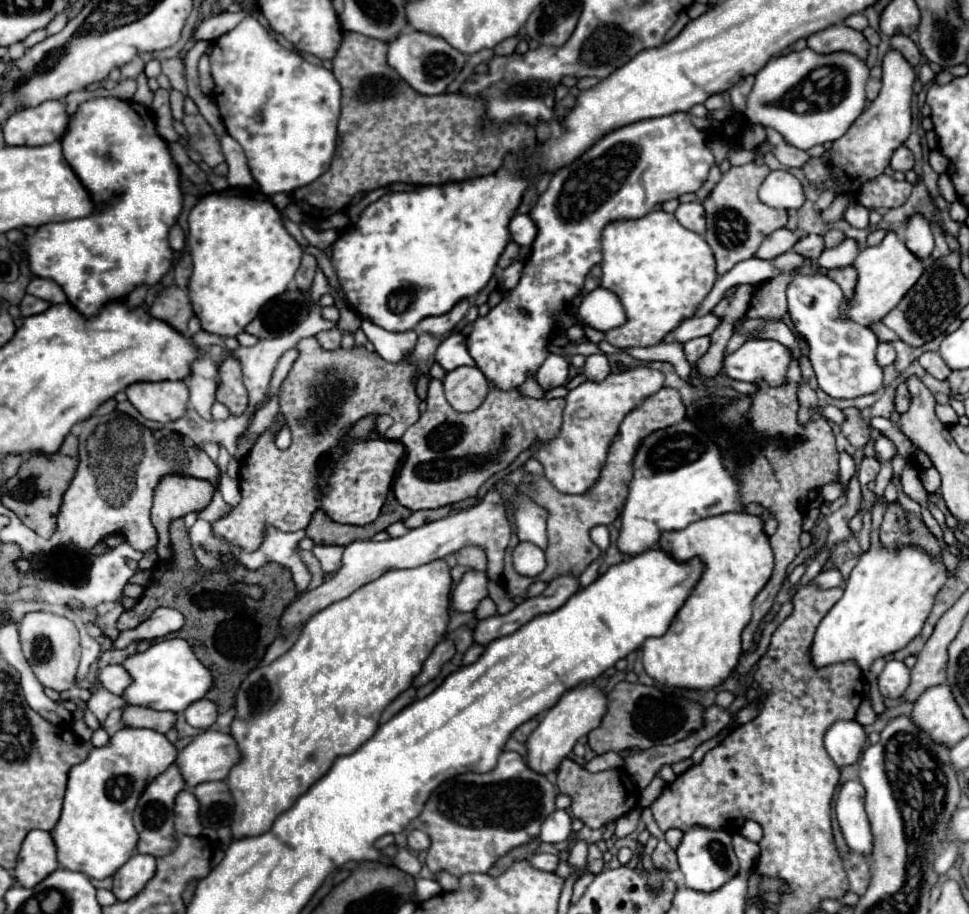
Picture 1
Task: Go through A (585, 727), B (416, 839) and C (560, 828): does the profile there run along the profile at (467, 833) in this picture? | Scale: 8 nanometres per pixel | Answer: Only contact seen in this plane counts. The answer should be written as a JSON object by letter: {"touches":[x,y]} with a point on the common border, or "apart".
{"A":{"touches":[531,768]},"B":{"touches":[425,834]},"C":{"touches":[543,821]}}

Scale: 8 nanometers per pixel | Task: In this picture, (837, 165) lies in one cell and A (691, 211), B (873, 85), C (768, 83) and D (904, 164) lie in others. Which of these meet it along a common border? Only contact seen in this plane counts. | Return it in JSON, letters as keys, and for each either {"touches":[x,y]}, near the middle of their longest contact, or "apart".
{"A":"apart","B":{"touches":[880,83]},"C":{"touches":[851,124]},"D":{"touches":[893,153]}}

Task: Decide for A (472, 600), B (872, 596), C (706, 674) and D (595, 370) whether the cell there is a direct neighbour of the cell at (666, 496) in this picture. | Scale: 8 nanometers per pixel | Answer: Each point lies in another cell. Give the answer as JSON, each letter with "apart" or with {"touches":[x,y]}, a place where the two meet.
{"A":"apart","B":"apart","C":{"touches":[693,522]},"D":"apart"}

